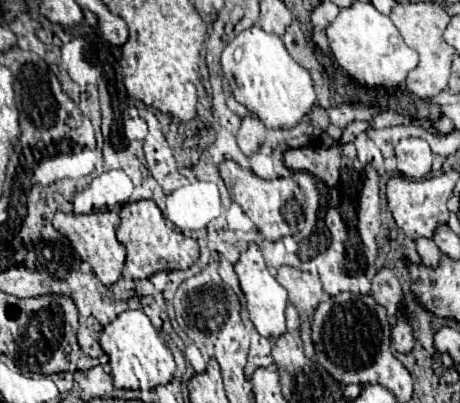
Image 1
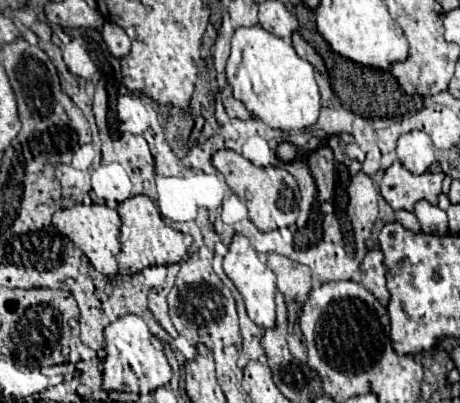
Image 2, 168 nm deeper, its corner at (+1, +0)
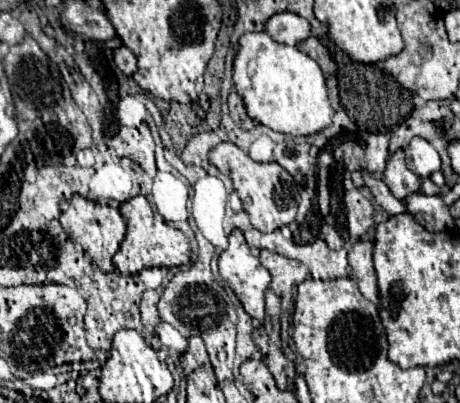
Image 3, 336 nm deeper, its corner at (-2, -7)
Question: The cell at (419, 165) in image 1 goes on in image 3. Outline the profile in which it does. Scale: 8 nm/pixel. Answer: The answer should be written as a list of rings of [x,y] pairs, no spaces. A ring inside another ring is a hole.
[[[416,136],[404,152],[406,152],[406,164],[416,176],[428,178],[432,172],[440,170],[440,156],[428,140]]]

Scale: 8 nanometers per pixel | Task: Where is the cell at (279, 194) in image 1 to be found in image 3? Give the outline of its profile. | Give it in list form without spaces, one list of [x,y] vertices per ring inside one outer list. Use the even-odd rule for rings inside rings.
[[[230,142],[218,144],[210,152],[210,162],[232,180],[234,190],[238,192],[238,196],[244,204],[244,210],[250,216],[250,222],[256,230],[274,232],[276,228],[288,226],[296,218],[296,212],[298,212],[296,182],[280,164],[254,162],[246,152],[242,152],[238,146],[234,146]]]

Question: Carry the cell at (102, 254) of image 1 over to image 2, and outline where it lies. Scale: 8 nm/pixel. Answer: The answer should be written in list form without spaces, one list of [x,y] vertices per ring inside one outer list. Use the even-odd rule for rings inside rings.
[[[77,203],[73,207],[65,207],[65,209],[59,209],[55,215],[53,215],[53,225],[65,233],[91,261],[91,265],[103,273],[103,275],[117,275],[117,259],[115,255],[119,253],[119,229],[121,229],[121,219],[119,219],[119,213],[117,209],[111,209],[107,205],[83,205],[83,203]]]

